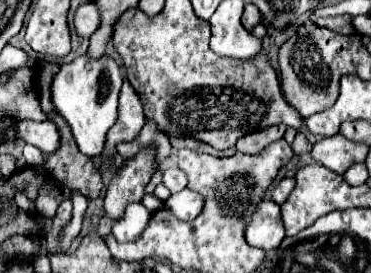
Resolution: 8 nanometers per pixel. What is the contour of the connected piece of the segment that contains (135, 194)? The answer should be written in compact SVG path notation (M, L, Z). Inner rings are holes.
M143 150L135 158L125 160L121 170L113 176L105 194L105 212L117 220L129 202L141 202L145 186L155 174L159 164L155 162L155 150Z

